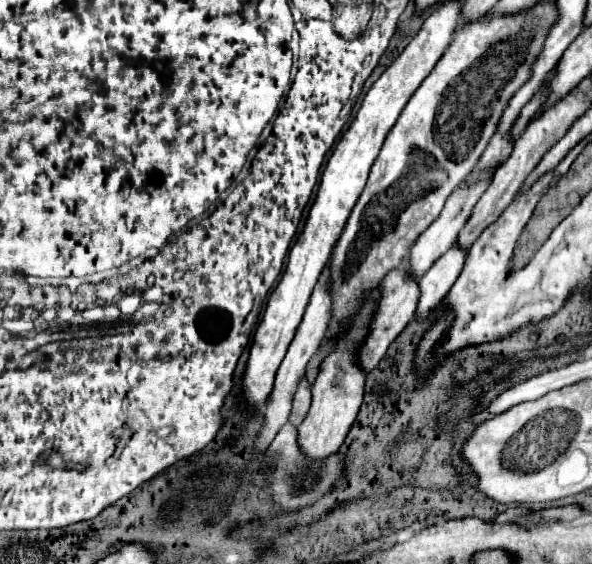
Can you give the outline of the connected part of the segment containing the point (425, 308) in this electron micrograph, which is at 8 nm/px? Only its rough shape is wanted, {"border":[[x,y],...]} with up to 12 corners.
{"border":[[454,243],[420,279],[416,317],[428,317],[462,273],[468,249]]}

